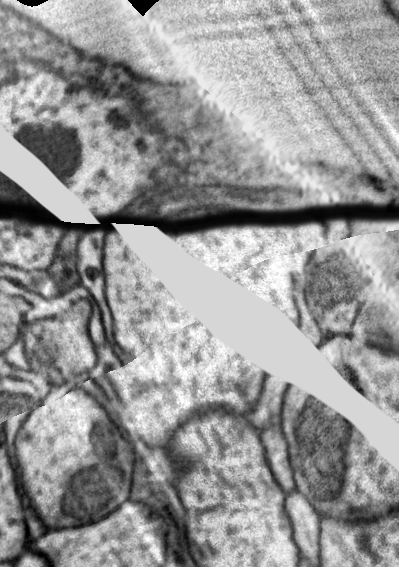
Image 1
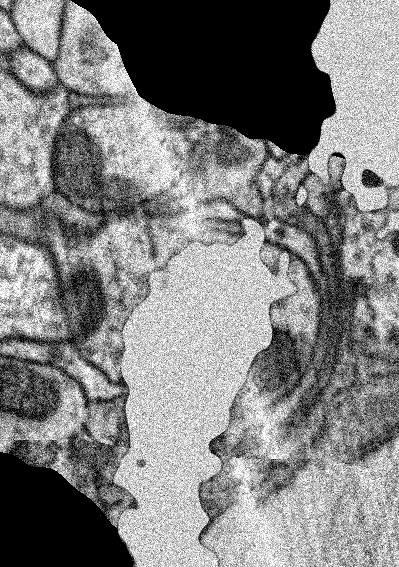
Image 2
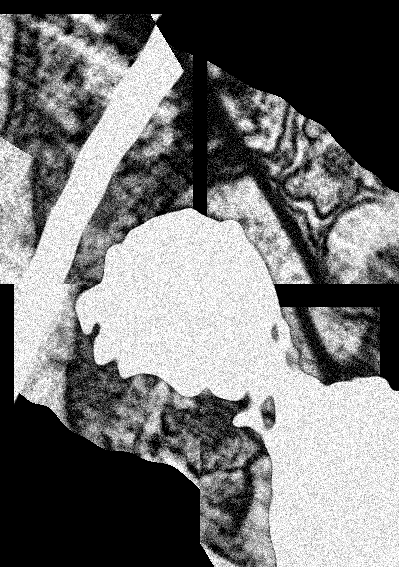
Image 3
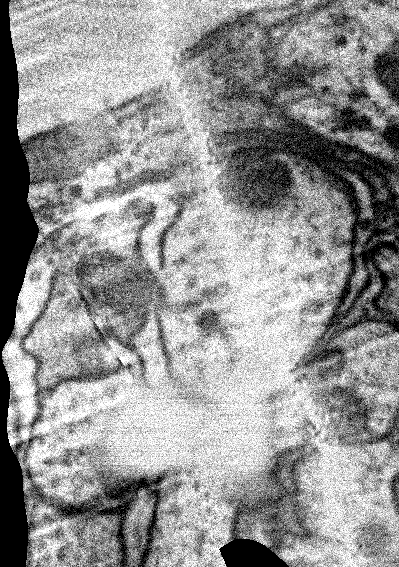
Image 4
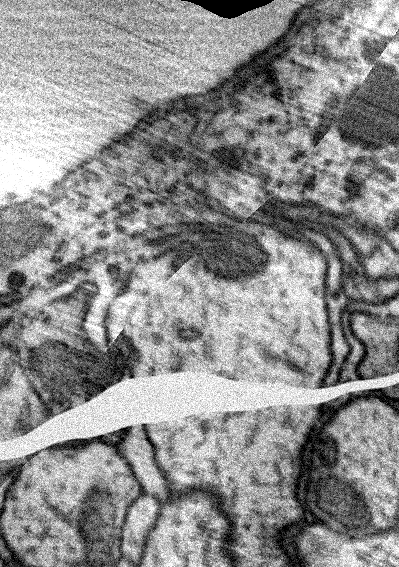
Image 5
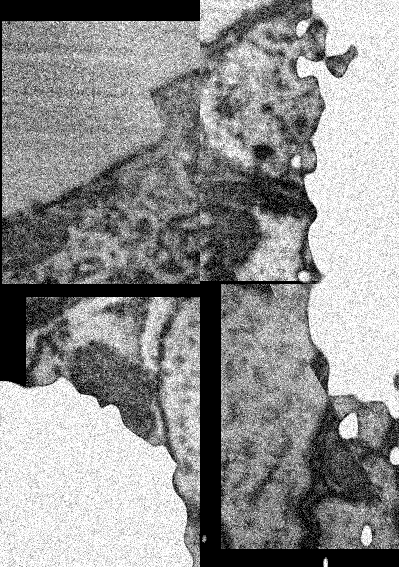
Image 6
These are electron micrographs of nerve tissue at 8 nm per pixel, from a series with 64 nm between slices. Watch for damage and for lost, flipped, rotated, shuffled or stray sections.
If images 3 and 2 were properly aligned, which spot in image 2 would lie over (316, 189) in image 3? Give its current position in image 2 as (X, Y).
(228, 183)

